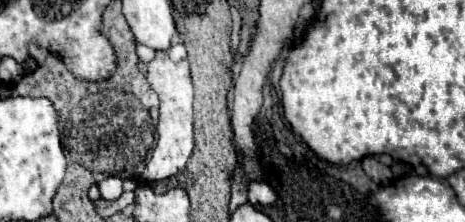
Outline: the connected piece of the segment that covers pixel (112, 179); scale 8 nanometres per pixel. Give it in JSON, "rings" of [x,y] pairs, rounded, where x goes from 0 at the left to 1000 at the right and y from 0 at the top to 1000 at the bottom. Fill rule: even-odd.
{"rings":[[[230,793],[213,820],[213,856],[226,901],[252,901],[265,874],[265,811],[256,793]]]}

